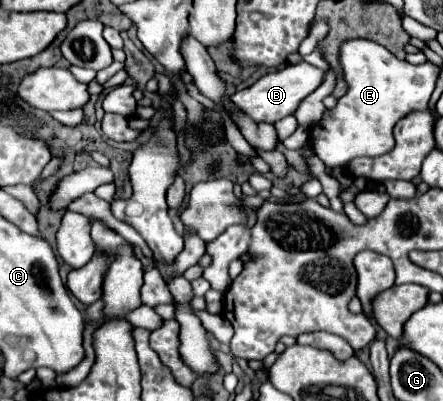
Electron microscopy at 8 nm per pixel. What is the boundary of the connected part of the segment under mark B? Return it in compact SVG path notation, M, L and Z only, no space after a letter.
M299 62L295 66L285 66L283 70L265 74L251 88L235 92L231 96L231 100L233 100L233 104L237 104L237 108L241 108L253 120L275 124L277 120L281 120L281 118L285 118L289 114L295 114L295 110L301 104L301 100L307 98L311 92L315 92L321 86L323 76L325 76L325 72L321 68L311 66L307 62Z

